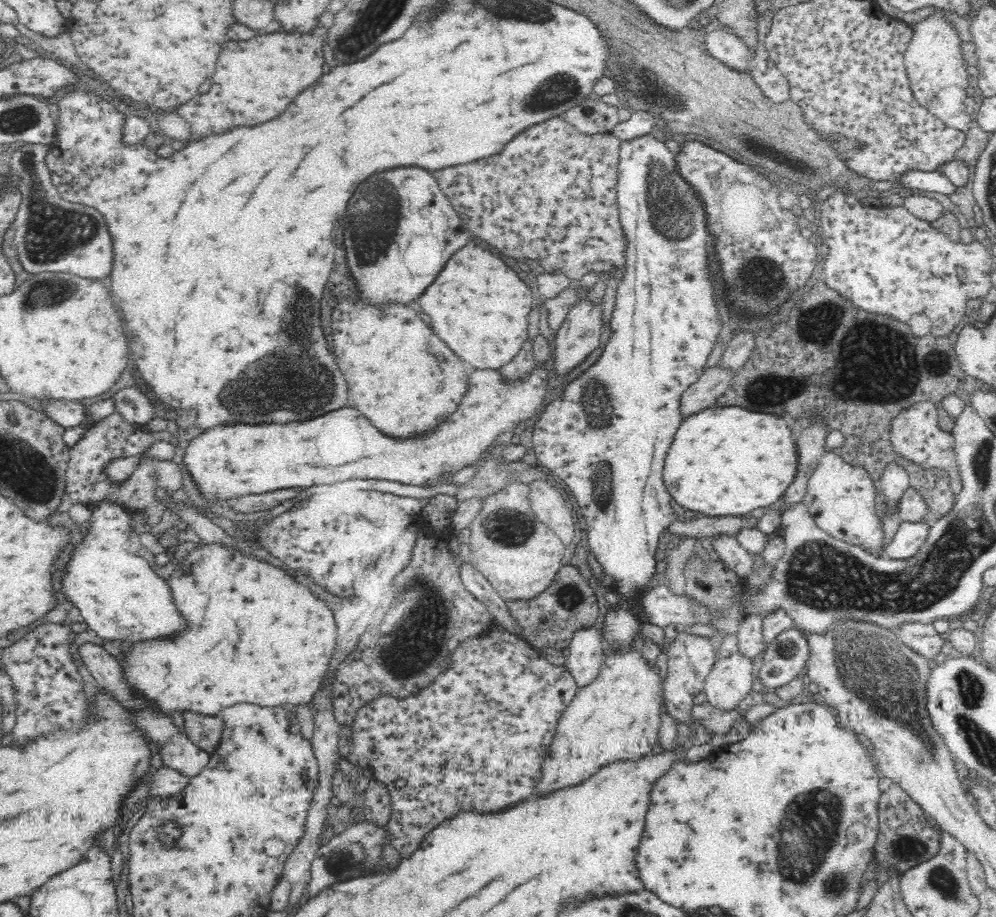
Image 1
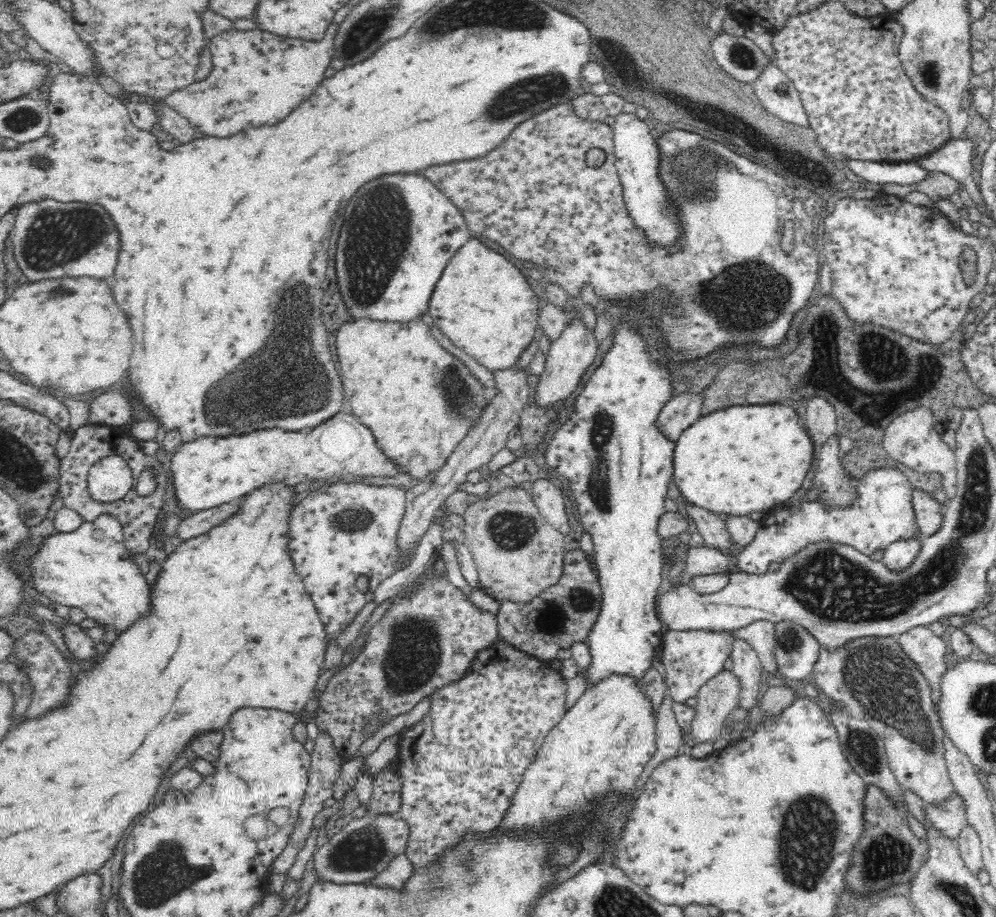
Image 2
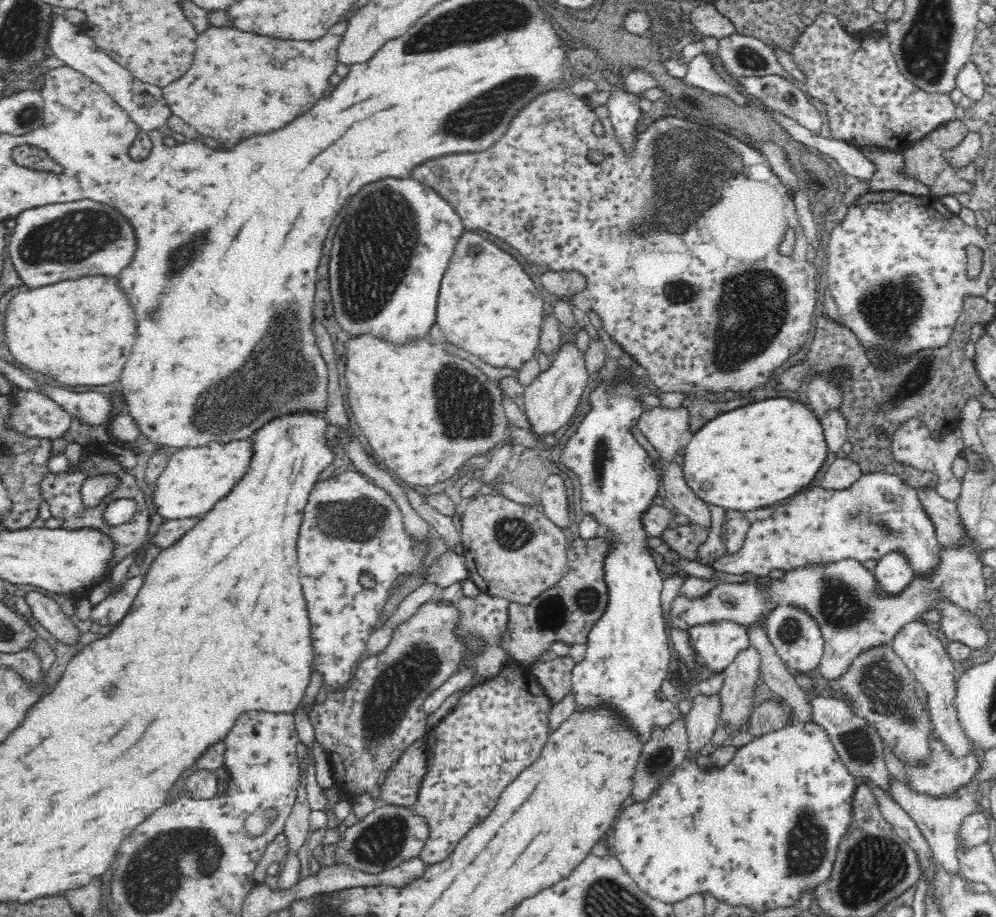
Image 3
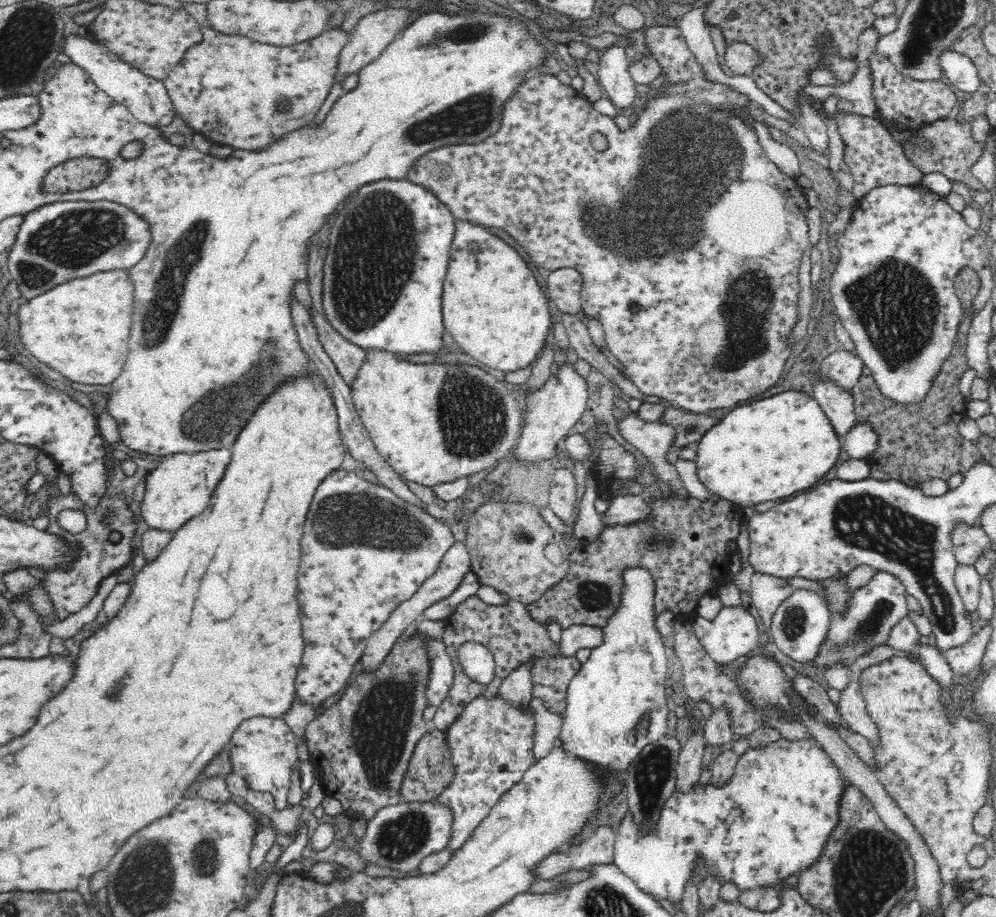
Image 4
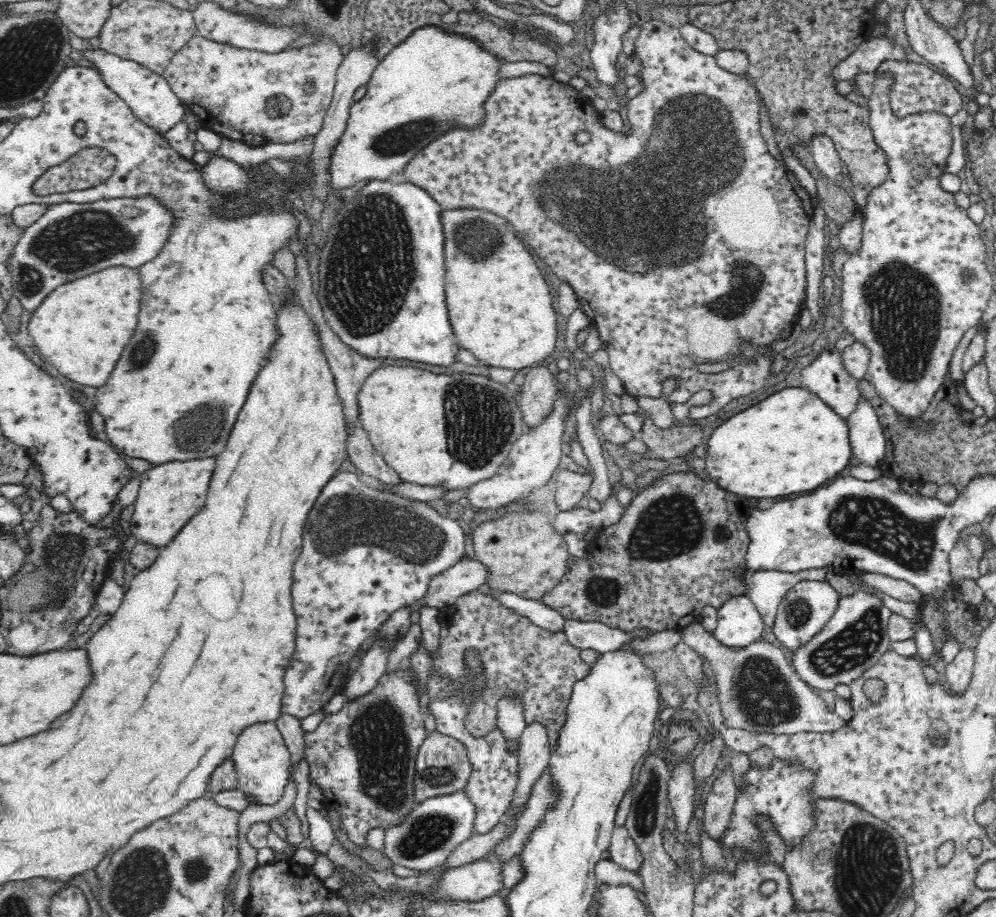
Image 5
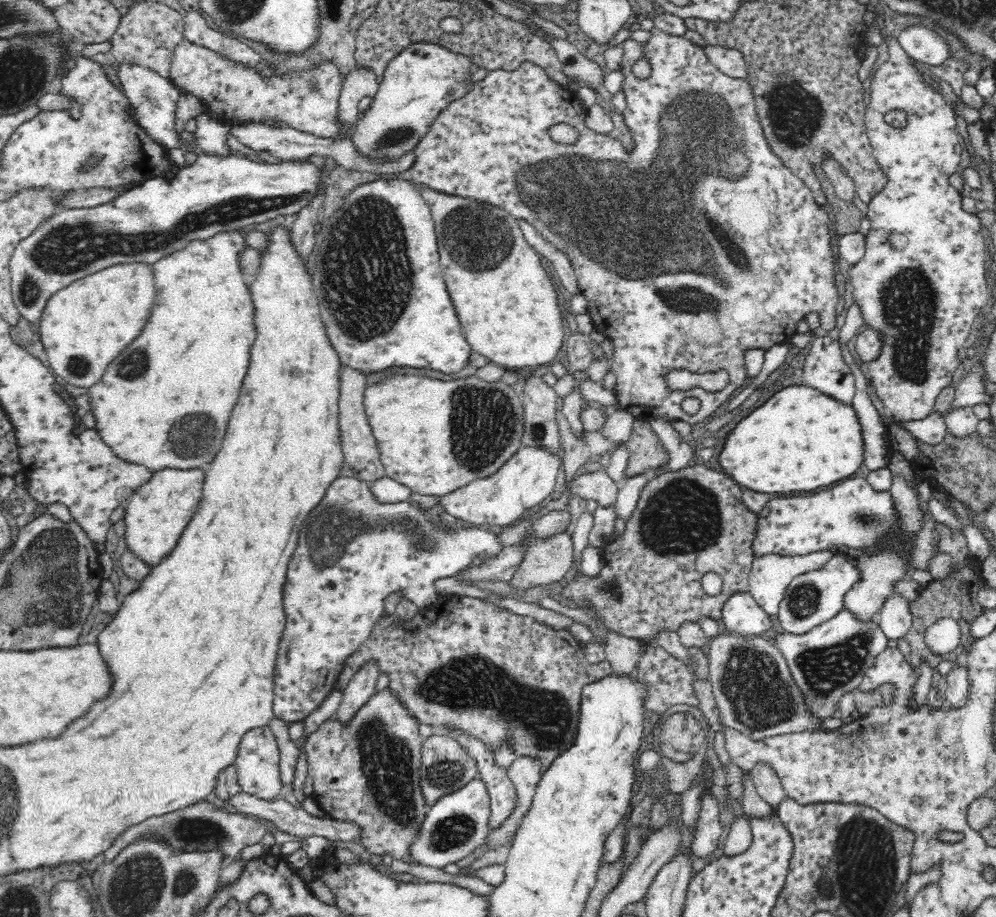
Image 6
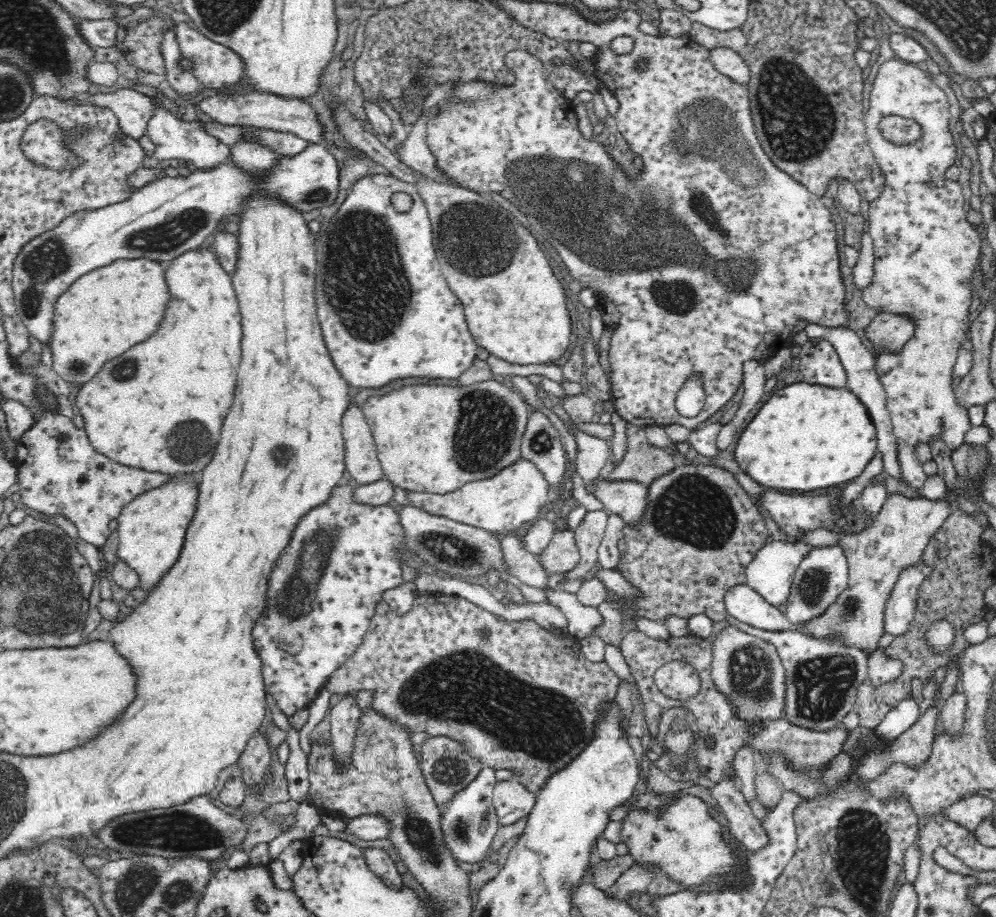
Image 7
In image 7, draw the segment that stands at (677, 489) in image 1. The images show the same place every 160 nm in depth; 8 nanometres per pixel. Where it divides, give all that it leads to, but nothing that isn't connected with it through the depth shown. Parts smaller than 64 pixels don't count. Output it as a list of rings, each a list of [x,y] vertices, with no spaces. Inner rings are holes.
[[[803,381],[777,387],[775,392],[742,430],[736,442],[734,460],[740,470],[766,489],[804,492],[845,485],[864,472],[877,447],[877,432],[867,408],[852,391],[848,388],[820,387]]]

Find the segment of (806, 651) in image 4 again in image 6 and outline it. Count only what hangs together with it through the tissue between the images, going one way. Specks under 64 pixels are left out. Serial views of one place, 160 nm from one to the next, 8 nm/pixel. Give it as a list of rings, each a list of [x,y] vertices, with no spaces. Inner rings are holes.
[[[842,555],[830,558],[822,570],[814,570],[814,572],[806,572],[806,574],[797,576],[788,585],[779,607],[778,619],[780,619],[783,632],[802,636],[806,632],[810,632],[812,628],[831,620],[844,609],[845,595],[862,580],[862,571],[855,568]]]

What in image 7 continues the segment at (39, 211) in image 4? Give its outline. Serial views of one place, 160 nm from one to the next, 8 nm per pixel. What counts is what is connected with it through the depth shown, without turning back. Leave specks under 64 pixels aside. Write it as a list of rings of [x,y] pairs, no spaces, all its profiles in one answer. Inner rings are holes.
[[[308,142],[308,147],[303,152],[300,152],[300,154],[292,156],[292,158],[280,157],[276,160],[276,164],[272,165],[272,168],[269,168],[266,172],[261,174],[256,174],[256,176],[255,174],[249,172],[248,169],[240,168],[238,164],[234,164],[234,162],[230,164],[229,161],[226,161],[224,164],[216,166],[216,168],[196,169],[192,172],[192,174],[190,174],[190,176],[176,176],[176,178],[172,178],[172,176],[166,175],[164,178],[156,178],[140,188],[133,189],[130,196],[126,200],[116,201],[114,204],[109,204],[104,208],[92,210],[86,209],[83,211],[73,212],[70,216],[64,217],[54,228],[52,228],[52,230],[43,232],[40,236],[36,236],[36,238],[32,238],[32,240],[22,247],[19,250],[13,264],[13,277],[11,282],[11,285],[13,286],[13,297],[15,298],[17,314],[24,325],[26,325],[29,334],[34,335],[34,337],[38,338],[38,340],[43,343],[48,344],[49,336],[52,334],[54,303],[56,302],[58,296],[60,296],[63,292],[66,292],[68,287],[70,287],[73,282],[76,282],[82,274],[88,274],[88,272],[92,272],[92,270],[96,270],[96,268],[102,268],[102,266],[108,266],[108,264],[112,264],[112,262],[114,262],[114,260],[118,260],[118,258],[130,260],[154,259],[161,264],[166,265],[167,262],[174,260],[174,258],[184,254],[187,250],[197,249],[198,246],[202,246],[202,244],[204,244],[204,240],[206,240],[210,234],[216,233],[218,231],[218,226],[222,226],[226,220],[230,221],[230,218],[234,218],[234,216],[241,216],[247,208],[250,196],[260,196],[260,198],[264,199],[279,200],[281,204],[288,204],[293,207],[293,210],[298,212],[310,212],[310,210],[316,210],[316,208],[322,208],[322,206],[330,206],[335,201],[337,190],[338,165],[336,165],[334,157],[321,144],[316,144],[314,142]]]

